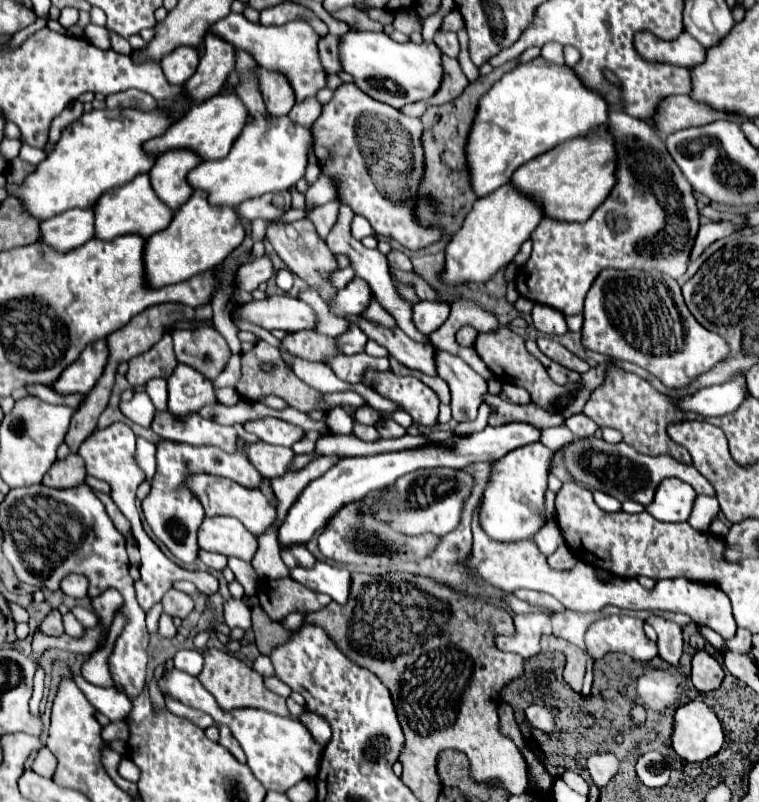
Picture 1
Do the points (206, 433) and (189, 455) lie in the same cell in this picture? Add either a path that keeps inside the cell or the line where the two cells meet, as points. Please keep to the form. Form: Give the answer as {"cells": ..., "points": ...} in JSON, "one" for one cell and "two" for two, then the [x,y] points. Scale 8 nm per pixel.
{"cells":"two","points":[[164,439],[197,446],[215,445],[227,452],[233,453],[234,449],[236,449],[236,439],[238,437]]}

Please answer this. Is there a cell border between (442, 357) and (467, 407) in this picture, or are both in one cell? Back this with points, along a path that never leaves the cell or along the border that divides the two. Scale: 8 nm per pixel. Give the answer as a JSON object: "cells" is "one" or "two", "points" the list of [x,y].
{"cells":"one","points":[[455,366],[468,391]]}

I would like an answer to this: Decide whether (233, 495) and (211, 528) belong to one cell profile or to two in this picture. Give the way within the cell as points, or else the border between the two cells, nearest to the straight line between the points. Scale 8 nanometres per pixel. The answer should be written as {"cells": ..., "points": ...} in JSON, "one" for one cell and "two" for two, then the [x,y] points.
{"cells":"two","points":[[206,517],[224,516],[237,518],[251,534],[258,537]]}

